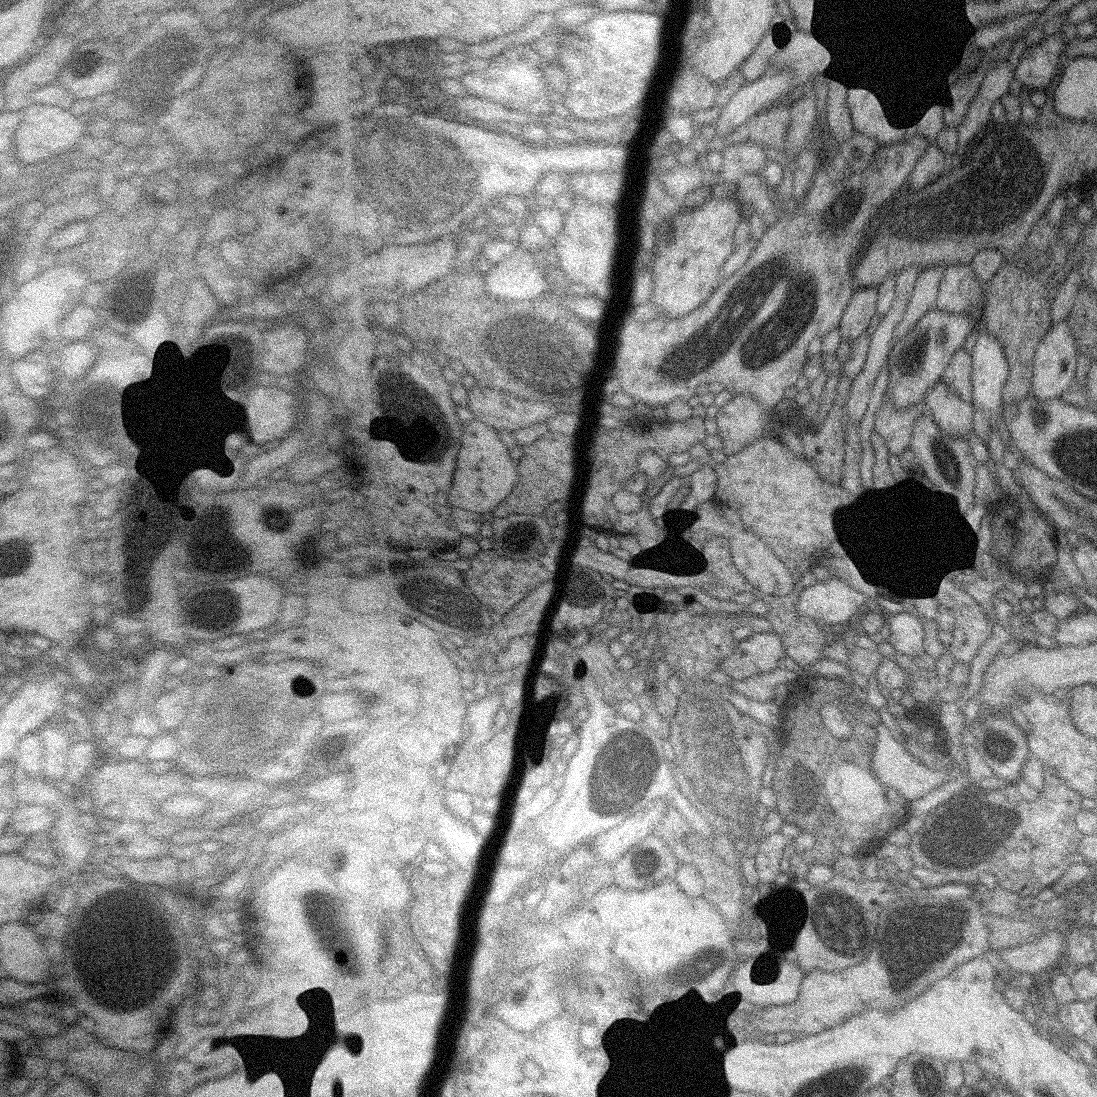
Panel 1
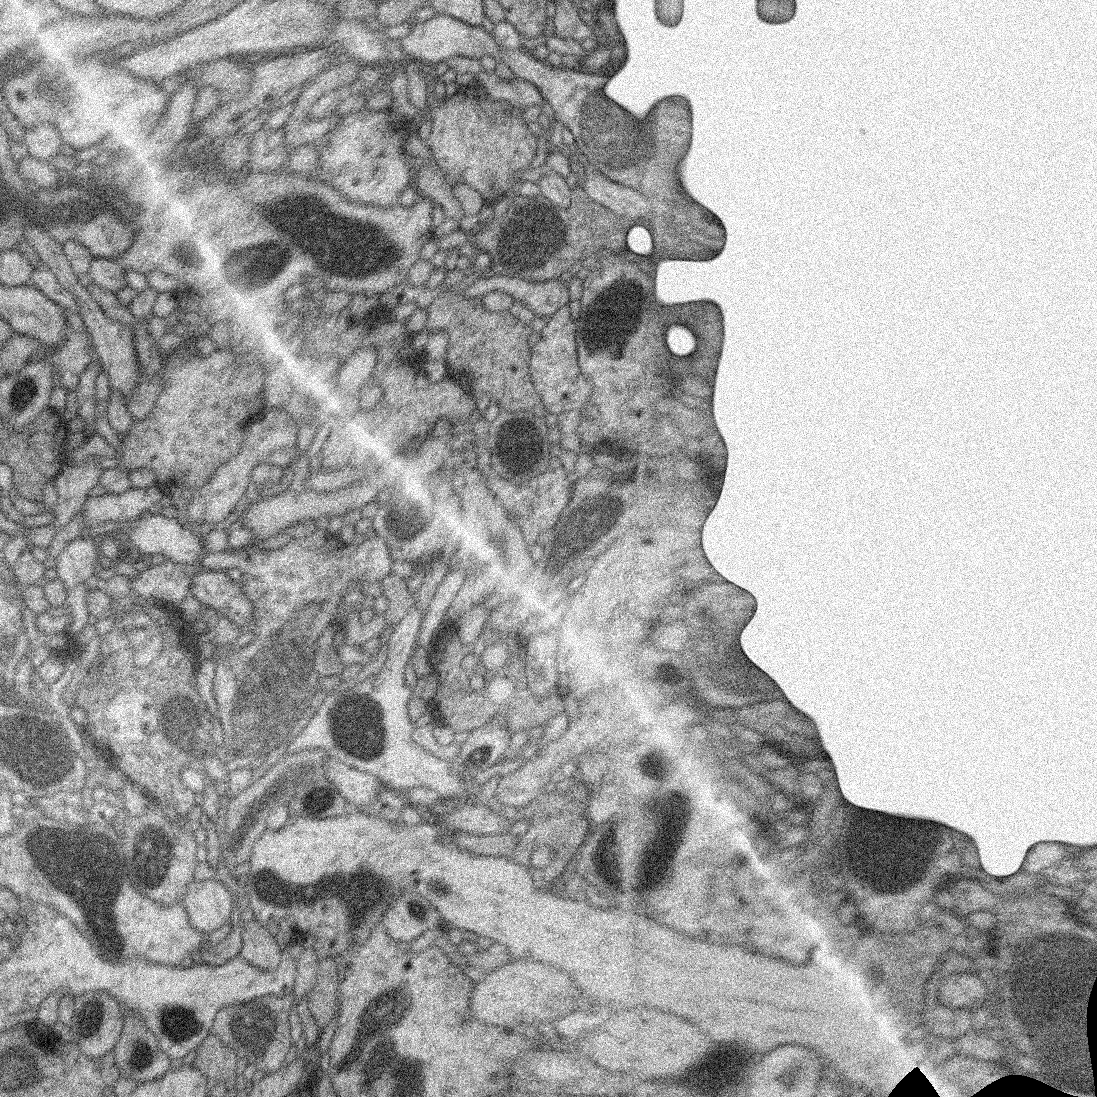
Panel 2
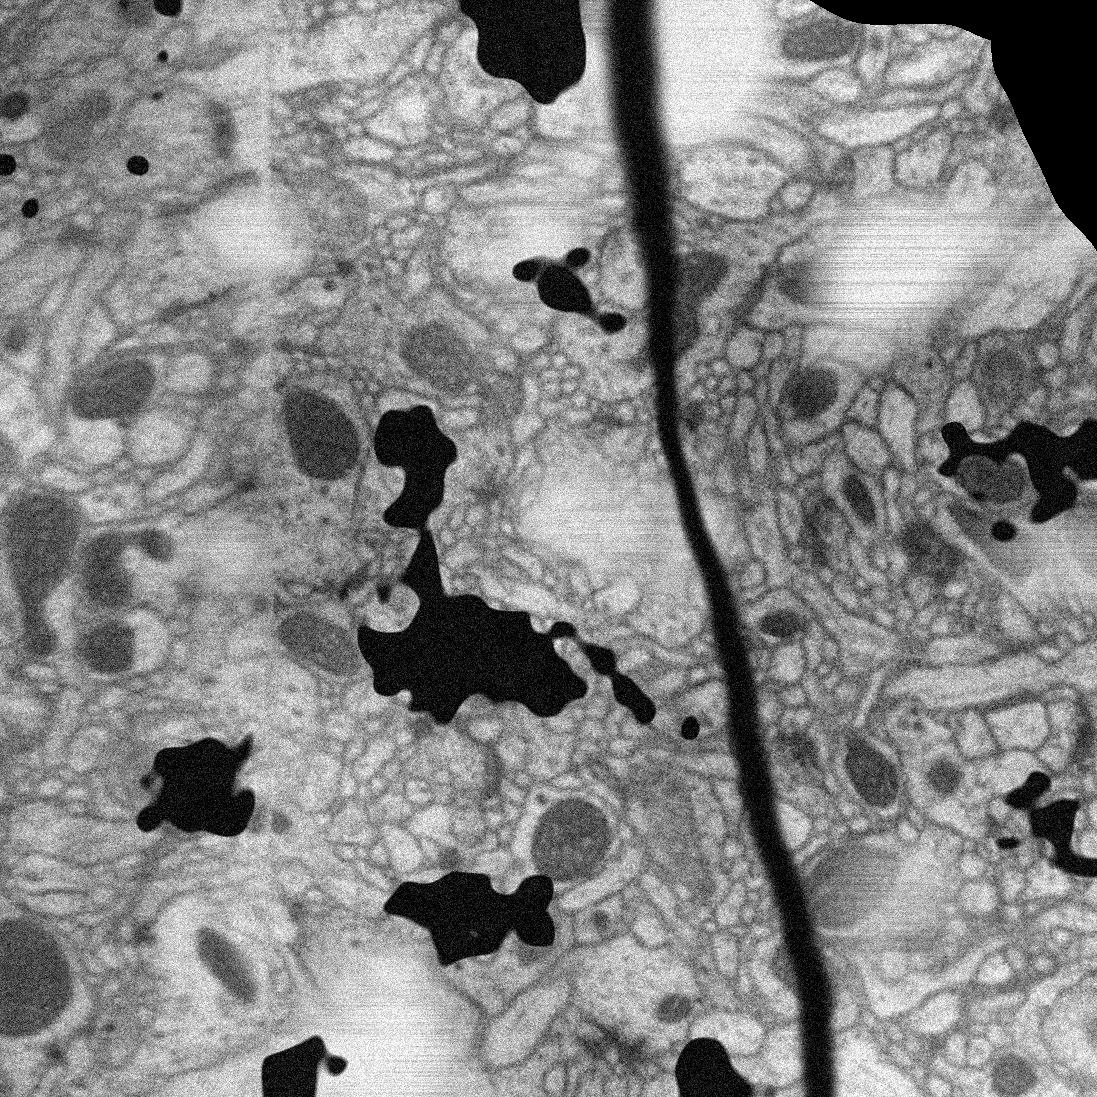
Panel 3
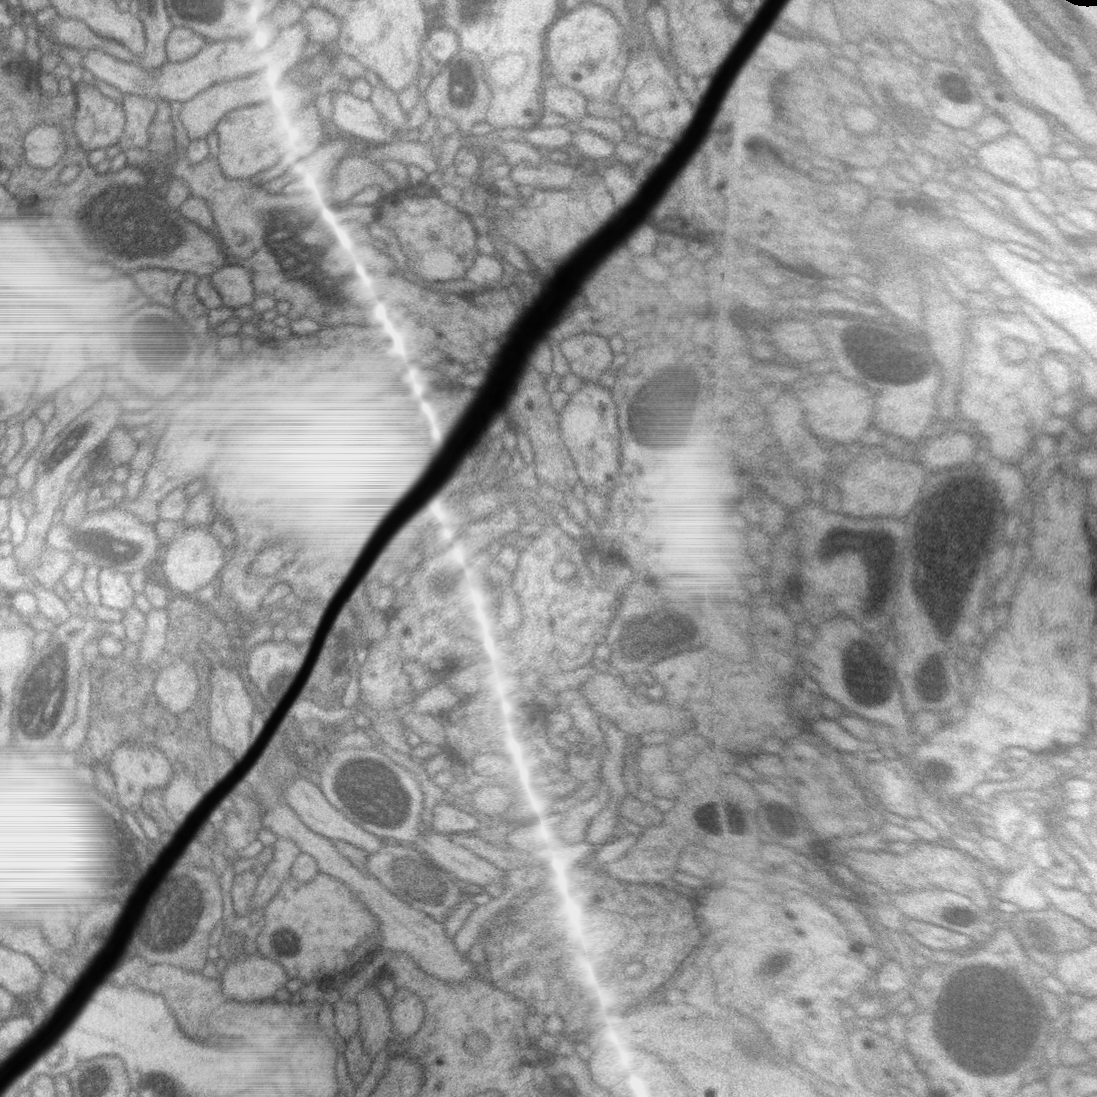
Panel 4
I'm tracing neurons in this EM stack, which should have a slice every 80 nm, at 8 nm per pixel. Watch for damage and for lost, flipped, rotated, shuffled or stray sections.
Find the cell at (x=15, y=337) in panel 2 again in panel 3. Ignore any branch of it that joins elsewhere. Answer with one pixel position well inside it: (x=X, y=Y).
(x=865, y=445)

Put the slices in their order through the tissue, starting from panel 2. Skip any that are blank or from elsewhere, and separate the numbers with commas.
2, 1, 3, 4

